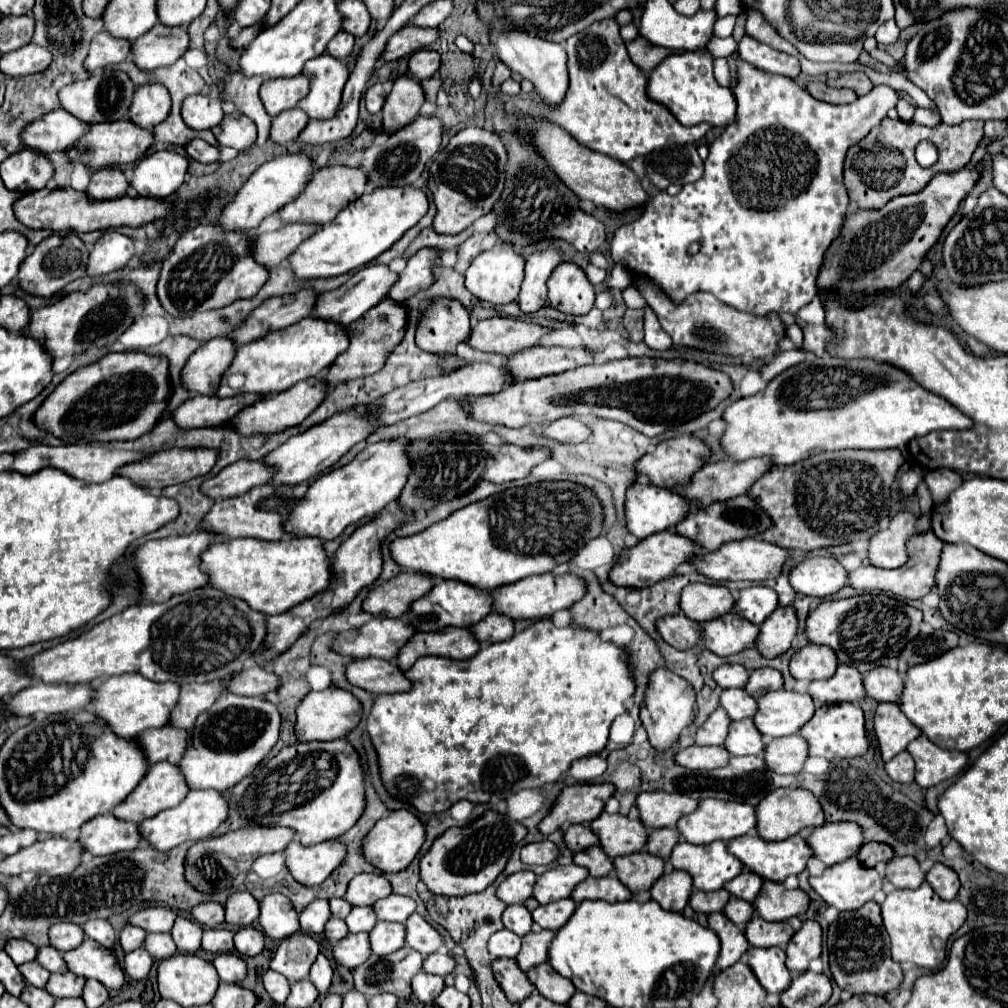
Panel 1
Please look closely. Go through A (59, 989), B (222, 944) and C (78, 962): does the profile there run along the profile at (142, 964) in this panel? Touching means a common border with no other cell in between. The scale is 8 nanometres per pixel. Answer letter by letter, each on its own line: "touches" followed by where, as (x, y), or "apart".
A: apart
B: apart
C: touches (124, 971)

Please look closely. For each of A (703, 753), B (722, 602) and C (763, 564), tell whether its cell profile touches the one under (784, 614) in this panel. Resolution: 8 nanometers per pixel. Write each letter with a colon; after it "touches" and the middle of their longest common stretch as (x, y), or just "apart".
A: apart
B: apart
C: apart

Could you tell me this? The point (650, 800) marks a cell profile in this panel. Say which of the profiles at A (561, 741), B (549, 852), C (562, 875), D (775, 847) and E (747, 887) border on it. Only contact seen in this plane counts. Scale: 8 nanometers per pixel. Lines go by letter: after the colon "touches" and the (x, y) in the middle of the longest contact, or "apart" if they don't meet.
A: apart
B: apart
C: apart
D: apart
E: apart

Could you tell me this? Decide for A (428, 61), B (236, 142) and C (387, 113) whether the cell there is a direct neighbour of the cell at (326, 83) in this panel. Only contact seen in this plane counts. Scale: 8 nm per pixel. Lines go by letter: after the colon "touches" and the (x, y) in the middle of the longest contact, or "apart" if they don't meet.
A: apart
B: apart
C: apart

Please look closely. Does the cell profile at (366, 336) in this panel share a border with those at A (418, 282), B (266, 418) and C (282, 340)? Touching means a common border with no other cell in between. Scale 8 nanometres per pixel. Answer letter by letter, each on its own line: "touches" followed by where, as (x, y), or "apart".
A: touches (395, 300)
B: touches (325, 383)
C: touches (341, 352)

